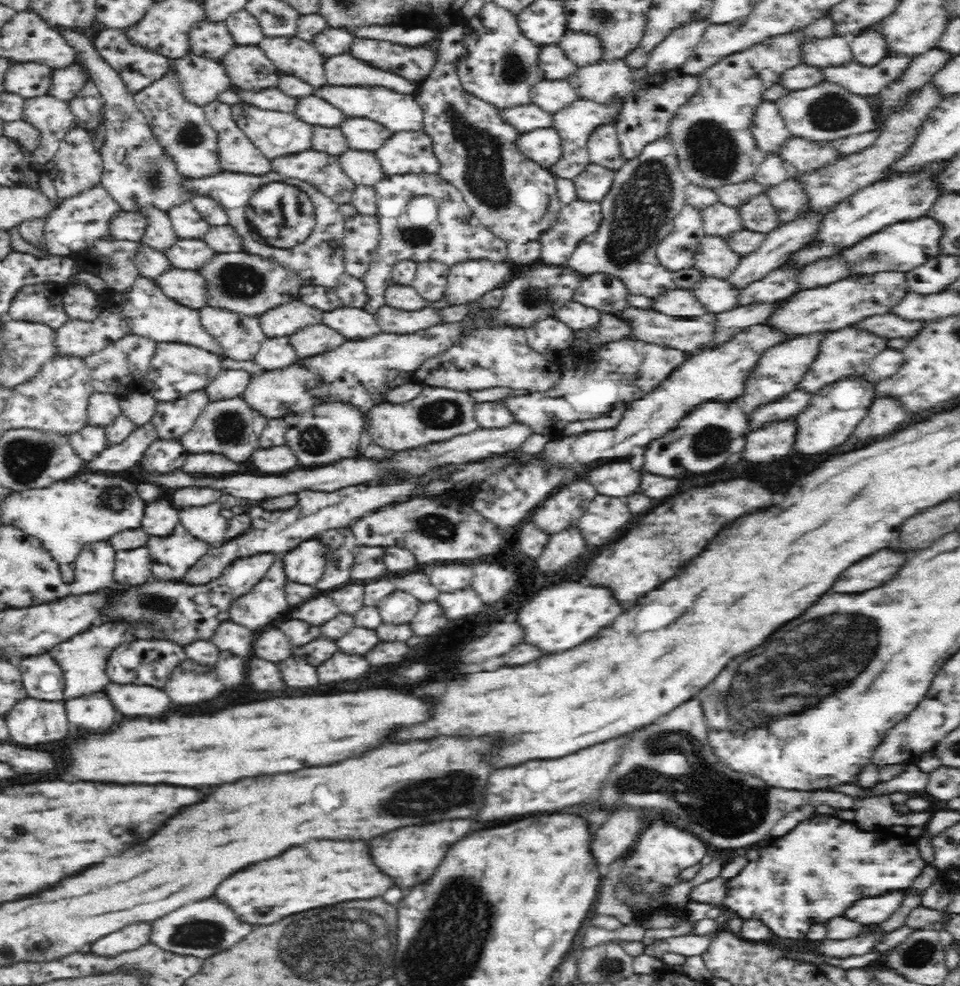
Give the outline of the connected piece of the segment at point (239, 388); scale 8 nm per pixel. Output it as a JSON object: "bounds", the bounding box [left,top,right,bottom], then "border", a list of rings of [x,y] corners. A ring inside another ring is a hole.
{"bounds":[205,369,252,401],"border":[[[224,369],[205,388],[210,401],[242,395],[250,384],[252,373],[242,369]]]}

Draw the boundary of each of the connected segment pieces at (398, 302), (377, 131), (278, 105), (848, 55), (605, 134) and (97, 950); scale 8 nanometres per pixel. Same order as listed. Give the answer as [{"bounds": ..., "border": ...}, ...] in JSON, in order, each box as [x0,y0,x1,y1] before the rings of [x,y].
[{"bounds":[384,282,450,311],"border":[[[392,282],[384,291],[384,305],[398,310],[416,311],[422,310],[426,306],[438,306],[442,310],[450,304],[445,296],[436,302],[430,302],[430,300],[422,298],[413,286]]]},{"bounds":[340,117,395,152],"border":[[[348,117],[344,124],[340,124],[340,129],[350,141],[351,149],[370,152],[382,148],[395,133],[378,121],[362,117]]]},{"bounds":[235,87,298,113],"border":[[[278,87],[258,91],[235,89],[242,102],[253,104],[262,110],[294,113],[298,108],[298,97],[286,94]]]},{"bounds":[804,36,854,68],"border":[[[832,36],[832,38],[818,38],[814,42],[804,44],[804,63],[826,68],[830,66],[844,66],[854,62],[854,53],[850,47],[848,36]]]},{"bounds":[587,124,627,172],"border":[[[612,124],[600,126],[590,134],[587,154],[588,162],[602,165],[614,172],[620,170],[627,161],[627,158],[622,155],[622,149],[620,149],[616,127]]]},{"bounds":[90,924,150,958],"border":[[[132,924],[132,926],[126,926],[120,932],[108,934],[104,938],[100,938],[98,942],[94,942],[90,952],[94,956],[114,958],[122,952],[130,952],[130,950],[136,950],[136,948],[148,944],[150,942],[148,936],[150,936],[150,926],[148,924]]]}]

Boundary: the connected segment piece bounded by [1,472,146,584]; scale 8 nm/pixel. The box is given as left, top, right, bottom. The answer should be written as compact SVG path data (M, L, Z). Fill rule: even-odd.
M82 472L75 477L55 482L48 488L15 491L12 496L6 498L1 512L4 524L16 526L31 537L36 537L43 547L50 551L53 559L59 564L59 571L62 572L64 582L70 584L76 580L76 560L82 548L92 542L108 541L122 530L138 528L144 516L144 508L146 508L146 502L138 496L136 486L122 480L122 477L105 476L100 472Z

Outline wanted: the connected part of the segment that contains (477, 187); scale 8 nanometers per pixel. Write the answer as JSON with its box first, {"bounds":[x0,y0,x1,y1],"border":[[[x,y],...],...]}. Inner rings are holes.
{"bounds":[414,22,566,264],"border":[[[459,22],[454,26],[438,29],[436,64],[432,72],[418,83],[414,92],[424,112],[423,130],[432,137],[434,153],[440,161],[441,178],[458,188],[474,217],[489,228],[493,235],[506,242],[509,260],[516,264],[532,263],[542,256],[541,238],[558,222],[560,212],[566,205],[559,198],[557,178],[553,172],[540,166],[534,159],[524,155],[524,151],[518,149],[522,132],[502,117],[502,108],[464,89],[458,74],[460,60],[468,56],[468,45],[463,40],[463,28],[463,22]]]}

